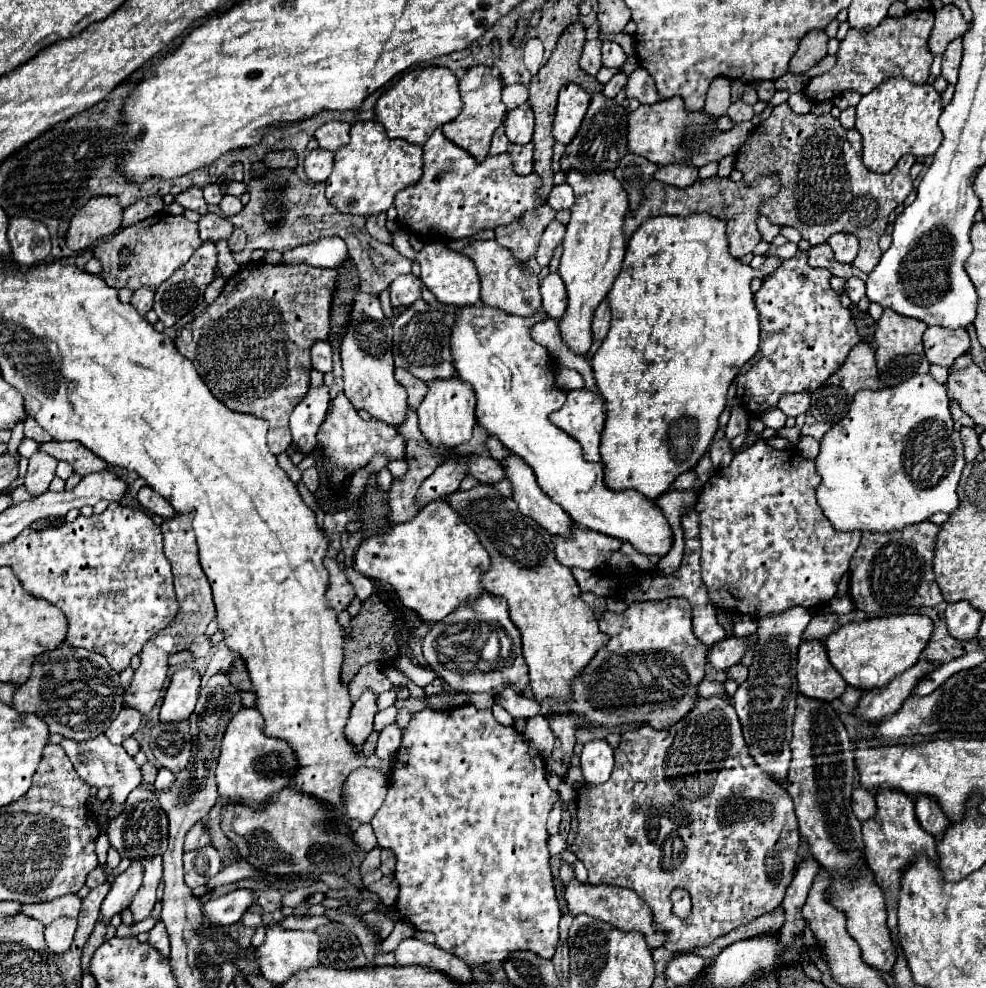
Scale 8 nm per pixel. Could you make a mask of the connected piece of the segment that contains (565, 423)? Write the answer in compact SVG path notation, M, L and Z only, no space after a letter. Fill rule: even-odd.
M588 389L568 391L562 409L550 415L550 421L572 435L584 449L586 461L600 461L600 437L606 421L604 399Z

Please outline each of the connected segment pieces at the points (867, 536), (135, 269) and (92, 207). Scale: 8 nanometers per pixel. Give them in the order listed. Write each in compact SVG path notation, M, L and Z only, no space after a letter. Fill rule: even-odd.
M924 521L920 525L908 525L902 531L890 533L862 533L862 541L850 561L850 595L856 601L856 607L866 613L876 613L878 617L884 615L902 615L910 607L936 607L944 601L944 595L934 577L934 545L940 533L940 525L932 521Z
M162 213L120 229L114 237L106 239L102 245L94 247L92 251L94 257L102 261L102 269L104 269L102 277L110 287L116 289L128 287L136 291L140 287L156 289L176 269L180 269L180 265L184 265L200 245L202 241L196 223L188 221L184 215Z
M92 197L70 221L66 243L74 251L92 247L98 239L114 235L122 227L122 213L118 197Z

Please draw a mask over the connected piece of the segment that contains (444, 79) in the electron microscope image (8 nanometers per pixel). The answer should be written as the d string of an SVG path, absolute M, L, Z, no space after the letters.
M424 67L404 73L396 85L382 93L376 101L374 113L376 119L386 127L390 139L406 139L408 143L424 145L430 133L436 127L442 127L444 123L452 121L460 113L460 109L462 101L458 93L456 75L444 67Z

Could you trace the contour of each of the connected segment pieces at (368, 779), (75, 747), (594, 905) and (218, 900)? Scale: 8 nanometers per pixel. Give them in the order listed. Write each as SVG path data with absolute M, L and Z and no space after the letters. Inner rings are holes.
M358 767L348 775L342 789L342 807L348 819L368 823L380 809L386 797L388 781L382 773L368 767Z
M98 735L98 737L86 739L86 741L64 739L60 745L64 747L66 755L70 757L76 773L80 775L80 779L84 783L88 783L90 787L96 787L96 789L102 789L102 787L110 789L108 809L120 807L126 801L128 793L142 783L142 775L140 775L140 769L138 769L136 761L124 751L122 745L112 745L106 735Z
M576 877L564 885L564 899L568 903L568 911L572 915L590 915L596 917L600 921L606 921L610 925L614 925L620 931L640 931L646 937L646 943L650 949L660 947L666 939L664 935L652 927L652 911L650 907L632 891L632 889L624 889L624 887L616 887L616 885L590 885L590 883L580 883Z
M236 889L228 895L210 897L202 903L202 921L230 927L240 921L240 917L252 903L252 893L248 889Z

